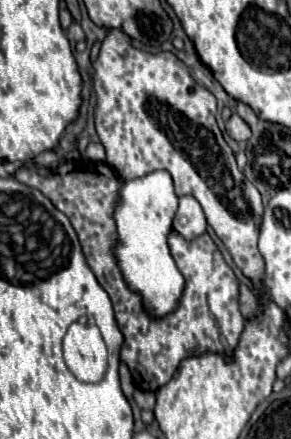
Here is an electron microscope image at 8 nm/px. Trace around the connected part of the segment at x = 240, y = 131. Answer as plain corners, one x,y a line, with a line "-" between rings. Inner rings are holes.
232,114
232,118
226,122
226,132
236,142
244,142
250,138
250,126
246,126
246,122
242,122
242,118
238,114

